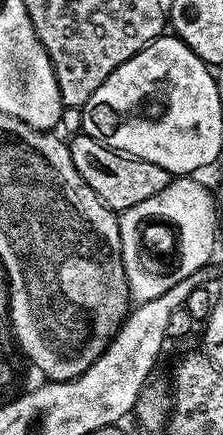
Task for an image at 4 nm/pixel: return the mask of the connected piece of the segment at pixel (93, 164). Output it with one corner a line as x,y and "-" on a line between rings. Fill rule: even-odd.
76,134
70,137
67,149
73,158
73,166
77,166
77,174
89,182
89,190
101,198
106,208
116,214
122,214
137,206
137,202
145,202
145,198
153,198
153,194
161,194
173,177
170,172
157,166
157,162
145,162
136,156
128,156
126,152
118,152
93,138

